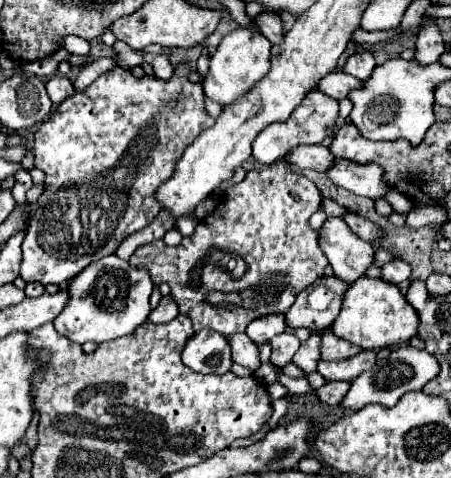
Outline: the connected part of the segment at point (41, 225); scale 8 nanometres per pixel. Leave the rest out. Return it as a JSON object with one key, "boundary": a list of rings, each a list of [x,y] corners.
{"boundary":[[[181,62],[175,72],[173,78],[169,78],[169,82],[165,80],[157,80],[157,76],[133,76],[131,70],[125,68],[113,68],[109,72],[103,72],[91,86],[87,86],[83,92],[75,92],[71,98],[67,98],[65,102],[57,104],[49,116],[49,120],[45,120],[41,124],[41,128],[35,132],[35,146],[33,146],[33,154],[35,154],[35,168],[41,168],[47,178],[45,178],[45,194],[37,200],[35,204],[35,214],[31,216],[29,228],[27,228],[27,236],[23,240],[23,262],[21,262],[21,278],[25,282],[41,282],[43,286],[47,284],[63,284],[71,278],[75,278],[81,270],[85,270],[85,266],[89,266],[89,262],[95,262],[97,258],[105,258],[109,254],[113,254],[117,250],[117,246],[131,236],[137,230],[143,230],[161,210],[161,206],[155,202],[155,192],[157,188],[173,174],[173,168],[177,164],[177,160],[181,158],[181,154],[185,152],[185,148],[209,126],[215,124],[215,120],[207,114],[205,110],[205,96],[203,96],[203,88],[201,84],[193,84],[189,80],[191,68],[187,62]]]}

